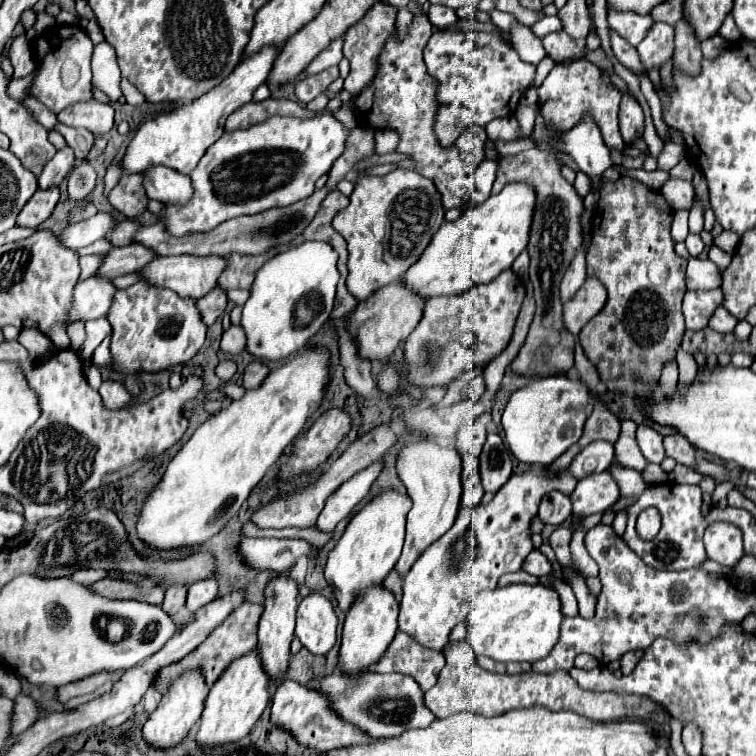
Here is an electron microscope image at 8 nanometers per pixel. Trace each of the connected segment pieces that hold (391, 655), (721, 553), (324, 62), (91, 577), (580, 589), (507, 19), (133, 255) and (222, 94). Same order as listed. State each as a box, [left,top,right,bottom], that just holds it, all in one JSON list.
[[370,632,444,690],[704,522,744,566],[298,38,344,80],[70,570,106,586],[568,572,596,620],[490,10,520,32],[98,244,158,278],[122,48,278,174]]

